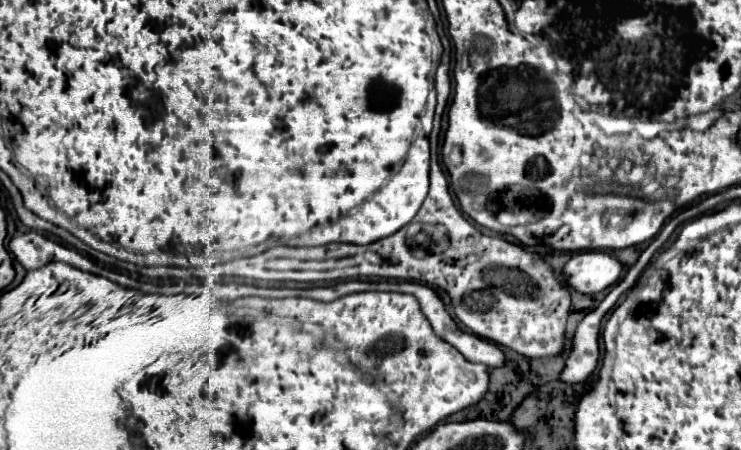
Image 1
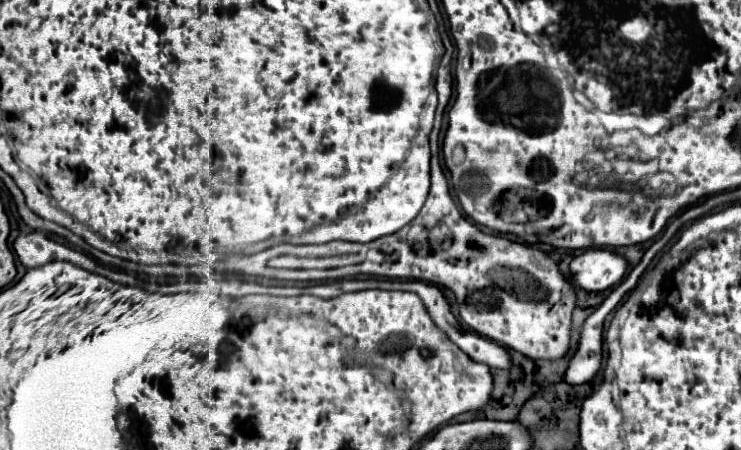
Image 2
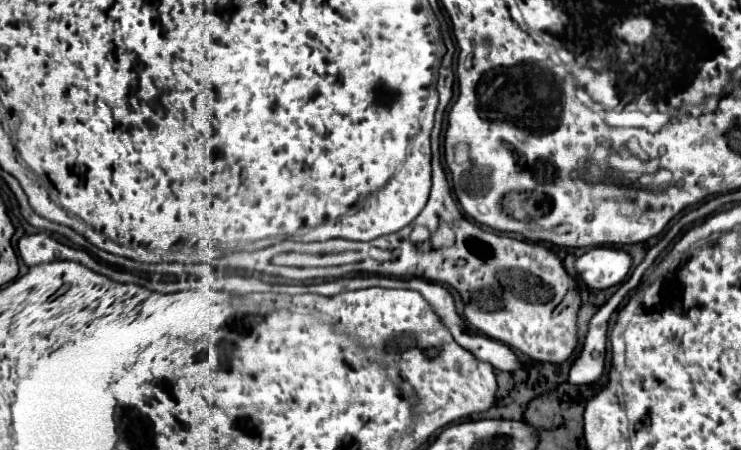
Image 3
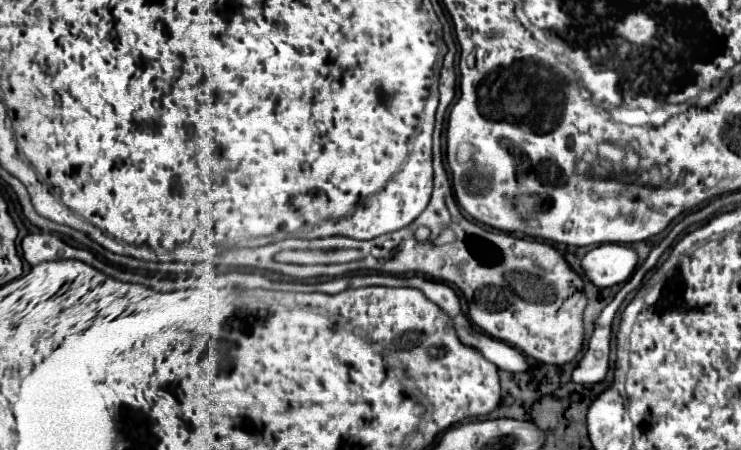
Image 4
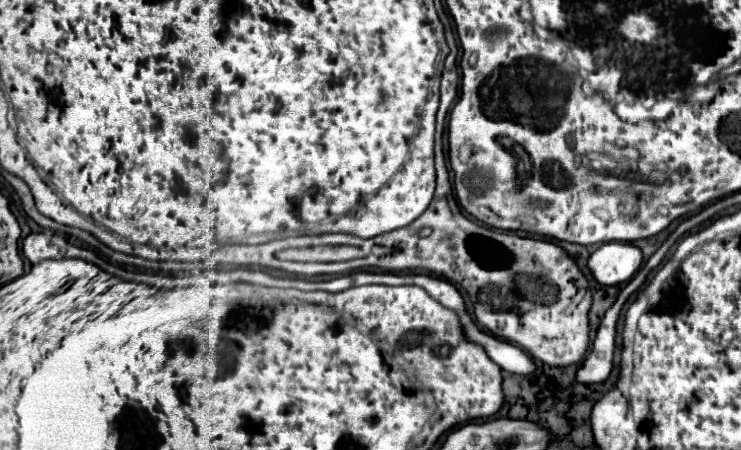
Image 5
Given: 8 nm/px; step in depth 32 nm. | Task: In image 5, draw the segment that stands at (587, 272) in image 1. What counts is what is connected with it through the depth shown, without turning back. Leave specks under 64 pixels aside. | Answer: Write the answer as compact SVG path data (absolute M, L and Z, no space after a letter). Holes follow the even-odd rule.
M630 242L604 244L588 258L594 278L606 286L628 282L640 270L642 262L642 250Z

